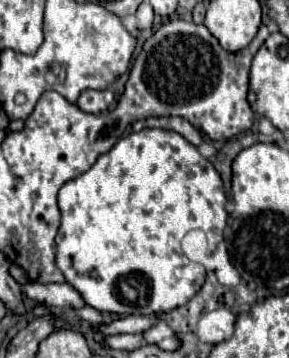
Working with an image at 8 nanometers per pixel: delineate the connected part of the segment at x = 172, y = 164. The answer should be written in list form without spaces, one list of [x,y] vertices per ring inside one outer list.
[[[143,128],[141,132],[131,132],[129,136],[121,138],[109,152],[101,154],[95,164],[81,174],[75,180],[69,180],[63,184],[63,188],[59,190],[59,208],[61,208],[61,228],[57,232],[57,268],[63,272],[65,280],[83,296],[87,306],[93,306],[99,312],[109,312],[109,314],[163,314],[169,312],[177,306],[183,306],[185,302],[189,302],[189,298],[193,294],[199,292],[199,288],[205,282],[205,268],[197,262],[191,262],[183,250],[181,250],[181,238],[189,232],[189,230],[203,230],[207,234],[209,240],[209,248],[211,252],[217,248],[217,244],[223,240],[225,234],[225,226],[227,226],[228,213],[225,209],[225,188],[221,182],[219,172],[213,168],[213,164],[209,162],[209,166],[203,166],[203,156],[199,154],[199,150],[189,144],[181,134],[173,132],[173,130],[159,130],[159,128]]]

